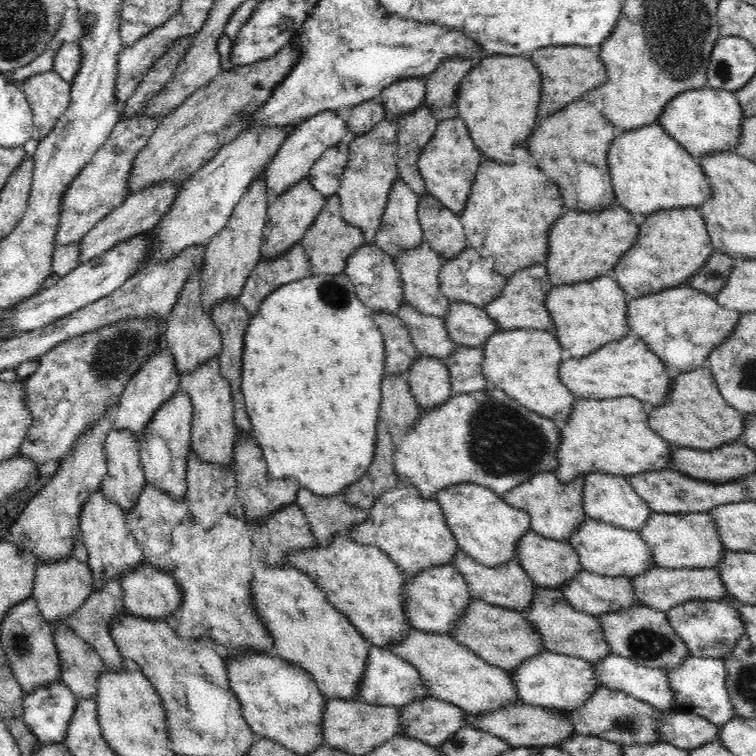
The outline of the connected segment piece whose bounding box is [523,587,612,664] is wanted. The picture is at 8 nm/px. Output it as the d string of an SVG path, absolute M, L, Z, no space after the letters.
M536 587L535 591L530 608L524 610L523 614L531 627L539 632L545 650L577 656L590 662L594 661L595 664L596 661L612 653L596 616L576 611L557 588Z

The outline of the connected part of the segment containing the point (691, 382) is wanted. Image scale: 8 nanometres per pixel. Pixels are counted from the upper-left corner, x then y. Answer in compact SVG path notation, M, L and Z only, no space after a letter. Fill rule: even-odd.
M708 366L698 367L671 377L667 399L661 405L649 407L647 415L649 418L649 427L656 434L664 437L664 440L667 440L669 444L702 450L712 450L723 444L735 441L743 435L743 426L745 425L743 424L745 414L741 414L735 408L732 408L722 398L718 385Z

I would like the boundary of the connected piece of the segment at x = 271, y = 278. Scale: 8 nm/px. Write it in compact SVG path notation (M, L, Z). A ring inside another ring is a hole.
M301 242L273 259L261 257L257 267L250 272L242 292L237 298L250 316L257 315L260 303L272 292L288 283L312 276L312 267Z

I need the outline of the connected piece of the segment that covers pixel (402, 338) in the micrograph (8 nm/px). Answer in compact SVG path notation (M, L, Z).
M373 310L373 319L384 337L385 374L405 378L411 364L422 355L414 346L405 322L388 311Z

